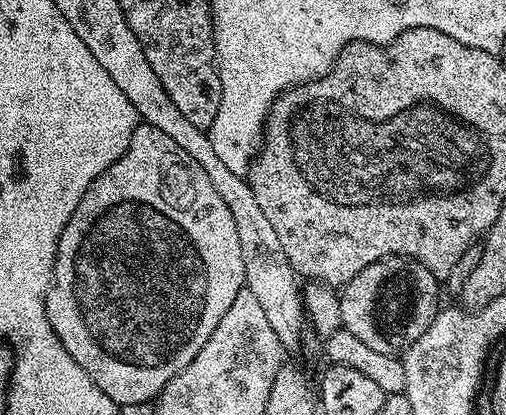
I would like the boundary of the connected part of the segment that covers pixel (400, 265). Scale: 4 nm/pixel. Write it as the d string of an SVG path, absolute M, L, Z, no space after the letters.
M387 256L361 270L340 292L343 328L350 330L370 350L400 356L414 346L434 322L442 307L441 281L426 266L408 256Z

